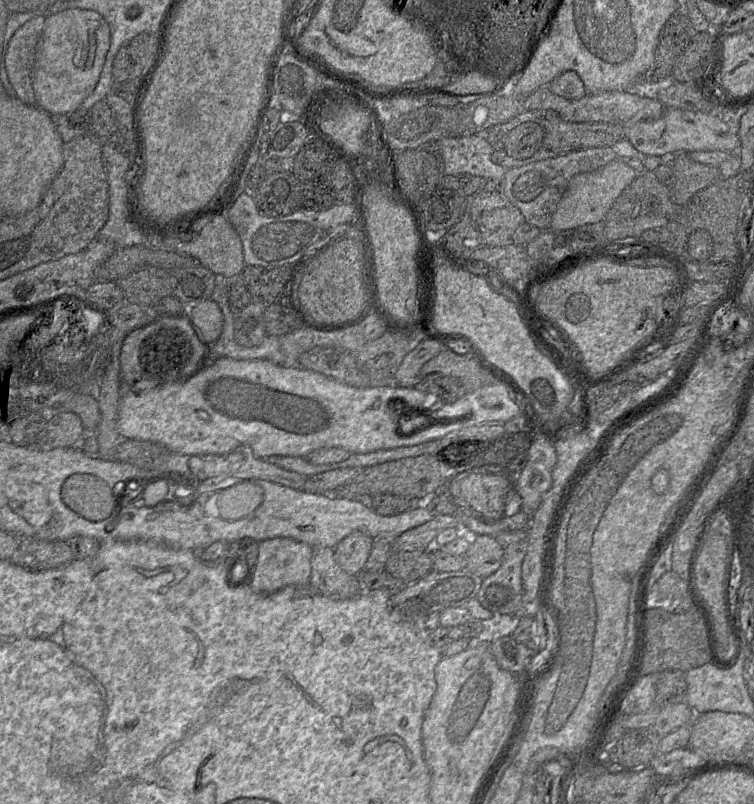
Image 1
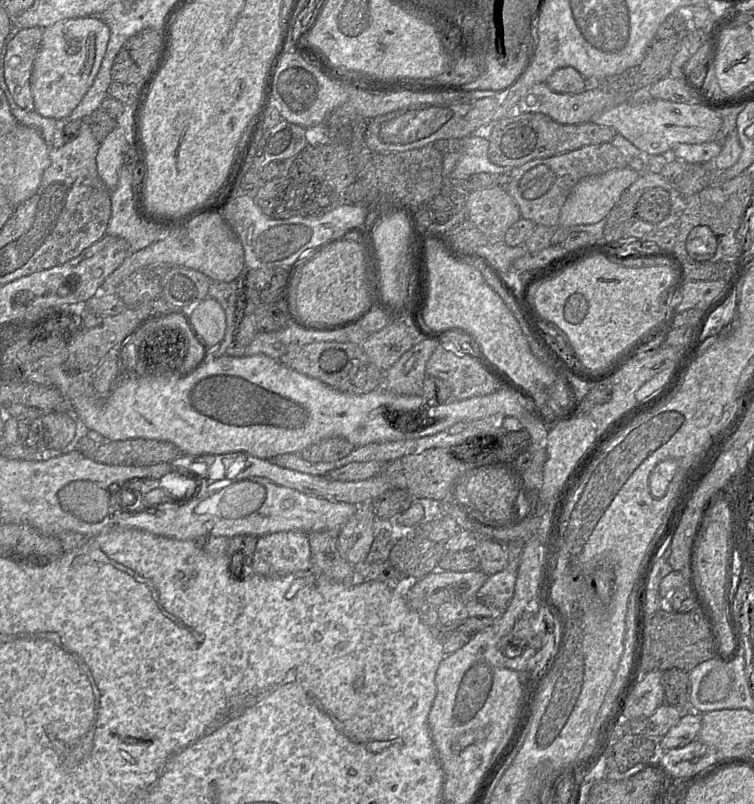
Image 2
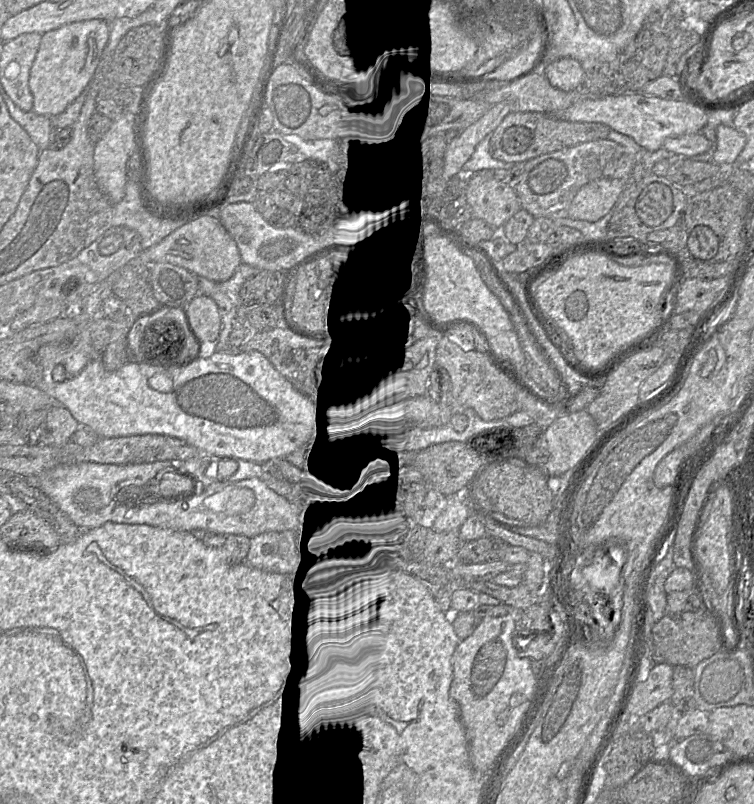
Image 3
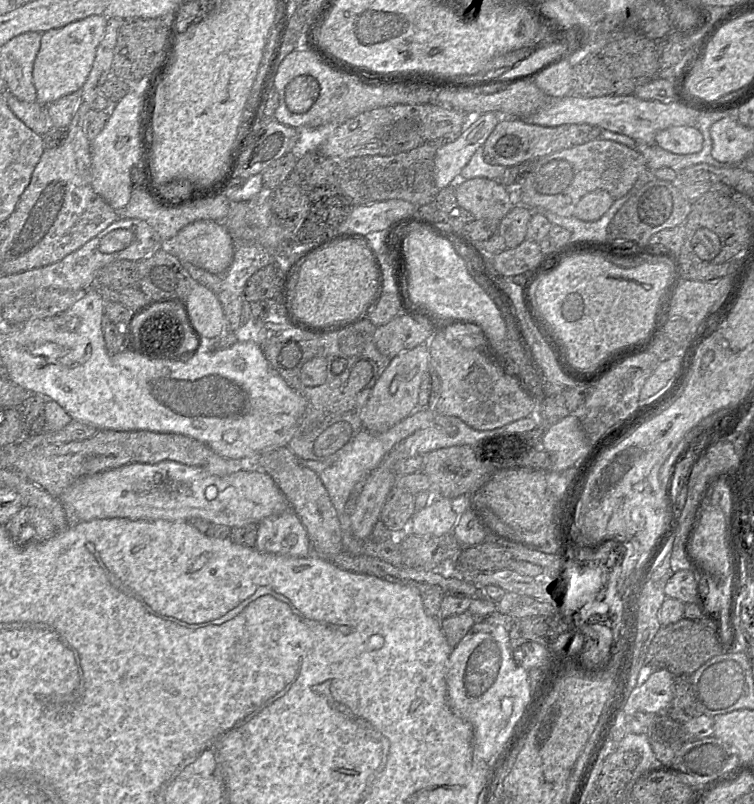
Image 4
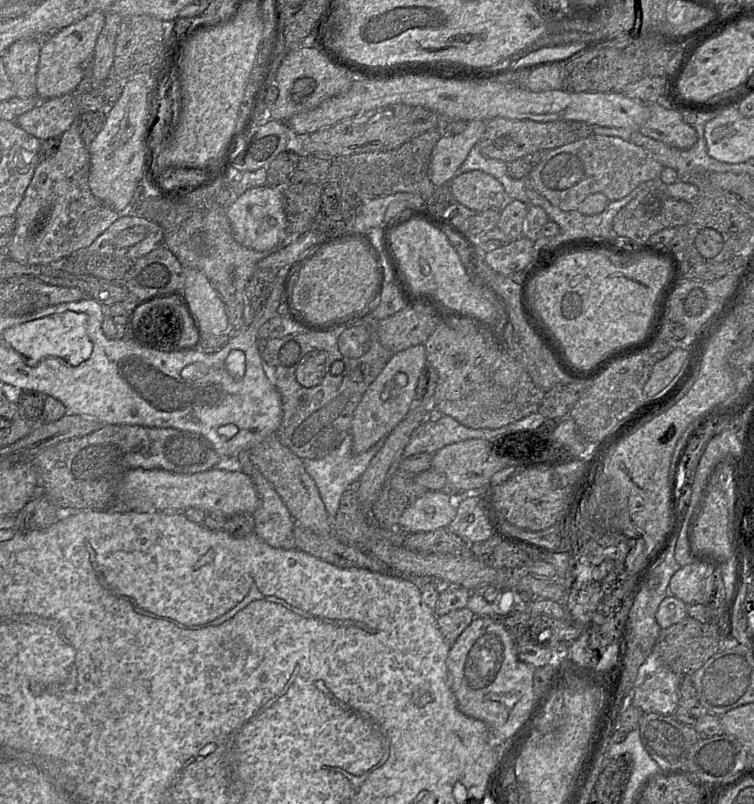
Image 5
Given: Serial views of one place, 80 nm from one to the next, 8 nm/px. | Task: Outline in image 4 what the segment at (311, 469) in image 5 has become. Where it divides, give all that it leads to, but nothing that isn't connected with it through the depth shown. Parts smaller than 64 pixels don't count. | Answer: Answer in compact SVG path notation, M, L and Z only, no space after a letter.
M417 408L411 415L398 422L386 432L370 432L362 428L354 438L350 448L345 450L344 453L323 471L317 473L339 516L345 514L345 504L356 484L364 482L365 478L398 443L416 431L432 424L434 417L435 411Z

